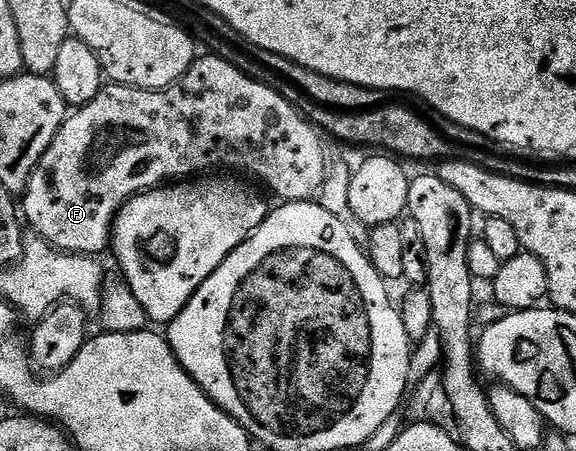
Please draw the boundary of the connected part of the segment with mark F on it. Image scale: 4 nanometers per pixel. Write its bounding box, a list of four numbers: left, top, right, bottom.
[21,57,329,256]

